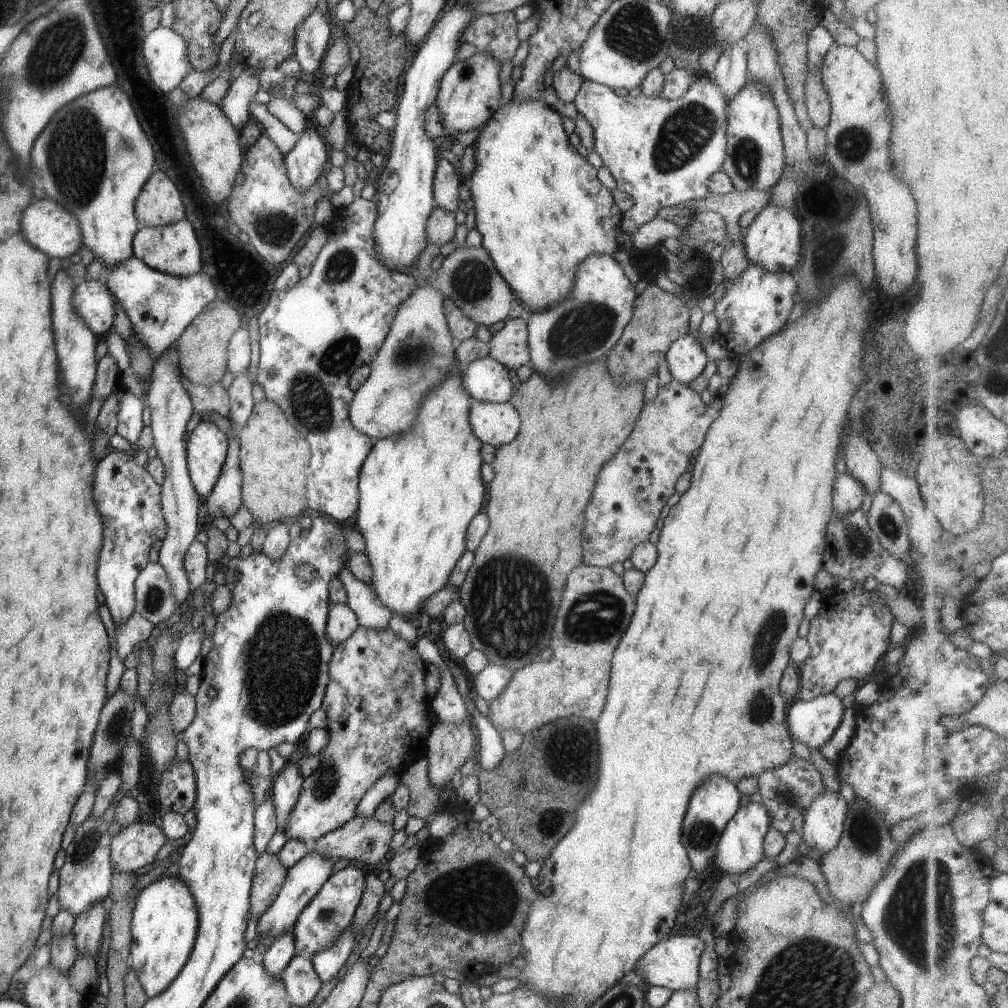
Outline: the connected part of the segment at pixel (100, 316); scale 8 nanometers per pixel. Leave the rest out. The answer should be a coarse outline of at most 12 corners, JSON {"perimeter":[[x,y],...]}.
{"perimeter":[[98,280],[75,284],[74,314],[95,336],[112,330],[113,300]]}

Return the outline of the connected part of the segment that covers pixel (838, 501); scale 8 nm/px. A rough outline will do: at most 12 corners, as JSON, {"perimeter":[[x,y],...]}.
{"perimeter":[[850,476],[833,478],[833,514],[861,507],[866,491]]}

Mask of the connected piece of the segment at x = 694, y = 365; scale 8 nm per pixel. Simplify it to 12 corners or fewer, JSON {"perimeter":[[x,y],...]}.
{"perimeter":[[689,332],[665,356],[671,377],[687,384],[709,358]]}

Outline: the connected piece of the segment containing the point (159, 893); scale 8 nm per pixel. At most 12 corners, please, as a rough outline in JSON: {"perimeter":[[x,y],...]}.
{"perimeter":[[178,876],[138,892],[129,968],[148,998],[185,965],[196,913]]}

